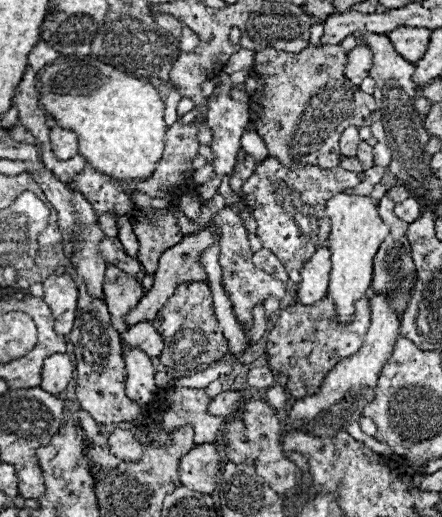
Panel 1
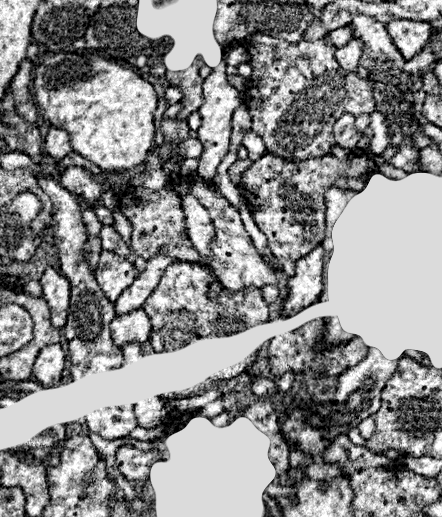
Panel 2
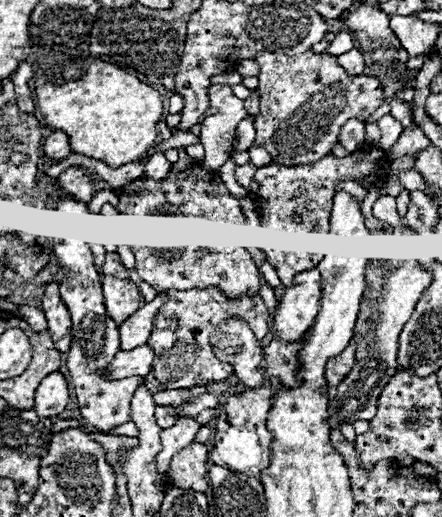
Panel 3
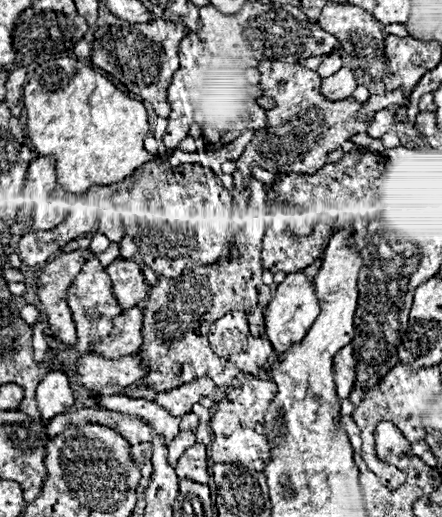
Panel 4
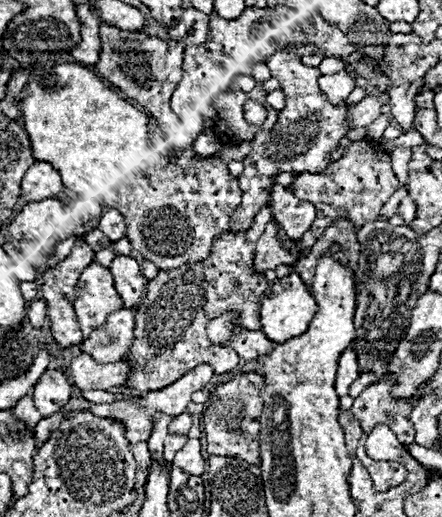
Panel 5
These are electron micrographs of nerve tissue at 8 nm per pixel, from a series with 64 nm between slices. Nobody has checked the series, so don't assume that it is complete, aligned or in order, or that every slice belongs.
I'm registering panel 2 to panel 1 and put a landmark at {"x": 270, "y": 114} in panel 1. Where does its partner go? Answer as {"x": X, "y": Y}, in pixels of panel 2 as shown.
{"x": 265, "y": 100}

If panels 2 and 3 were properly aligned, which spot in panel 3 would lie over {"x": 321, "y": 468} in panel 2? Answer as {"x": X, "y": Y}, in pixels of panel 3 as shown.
{"x": 315, "y": 464}

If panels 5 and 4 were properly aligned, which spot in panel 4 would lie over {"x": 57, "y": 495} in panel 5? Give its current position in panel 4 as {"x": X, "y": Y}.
{"x": 64, "y": 502}

